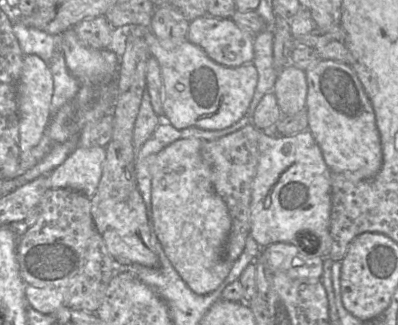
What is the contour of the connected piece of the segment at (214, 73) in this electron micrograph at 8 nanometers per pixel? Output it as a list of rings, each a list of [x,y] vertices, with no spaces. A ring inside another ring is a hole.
[[[150,30],[145,40],[150,54],[161,64],[163,117],[173,127],[222,130],[247,114],[258,84],[258,71],[253,64],[226,67],[214,62],[202,48],[187,39],[175,45],[169,39],[157,39]]]

